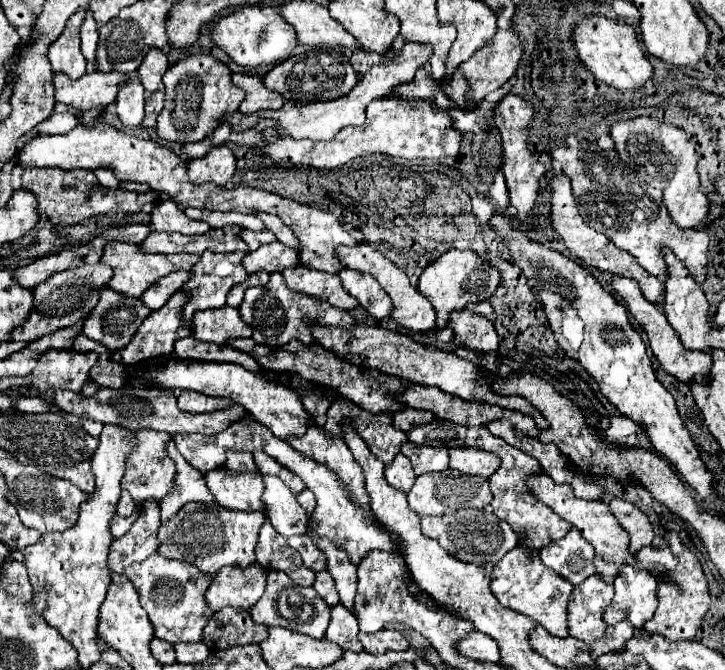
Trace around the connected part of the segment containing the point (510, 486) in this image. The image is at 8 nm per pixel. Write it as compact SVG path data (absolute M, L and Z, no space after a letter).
M463 426L461 430L463 430L463 438L459 434L459 438L457 438L459 446L471 446L471 448L493 452L493 454L499 456L501 464L499 464L497 472L488 478L490 490L493 492L491 506L493 506L493 514L497 518L505 520L513 528L513 532L517 534L521 546L531 548L531 550L541 550L549 542L555 542L555 540L563 538L571 530L571 524L567 520L559 518L553 510L549 510L547 506L543 506L541 502L537 502L525 490L525 474L533 474L533 470L541 470L537 460L533 460L529 454L521 452L519 448L509 446L505 440L489 434L489 430L485 426L479 426L479 428L467 428L467 426Z

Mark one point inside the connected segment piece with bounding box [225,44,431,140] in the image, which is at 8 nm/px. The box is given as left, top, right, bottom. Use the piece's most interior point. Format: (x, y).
(319, 120)

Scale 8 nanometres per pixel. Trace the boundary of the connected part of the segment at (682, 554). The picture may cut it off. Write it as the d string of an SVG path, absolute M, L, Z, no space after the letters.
M665 530L663 538L669 544L673 556L679 560L679 564L677 564L677 570L667 572L665 576L657 578L657 600L659 600L659 606L657 606L653 618L649 622L645 622L643 630L647 630L649 634L661 634L669 642L691 640L691 638L697 636L701 618L709 610L707 578L703 574L699 558L695 556L695 552L691 548L687 548L683 544L683 540L679 538L679 534L675 530Z

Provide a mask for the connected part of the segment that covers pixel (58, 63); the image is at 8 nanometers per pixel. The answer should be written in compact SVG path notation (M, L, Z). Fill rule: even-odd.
M79 10L77 14L73 14L63 30L63 34L51 42L49 46L49 62L53 68L53 74L67 74L69 78L77 80L85 74L87 68L87 60L81 52L81 38L79 38L79 26L83 22L85 10Z

